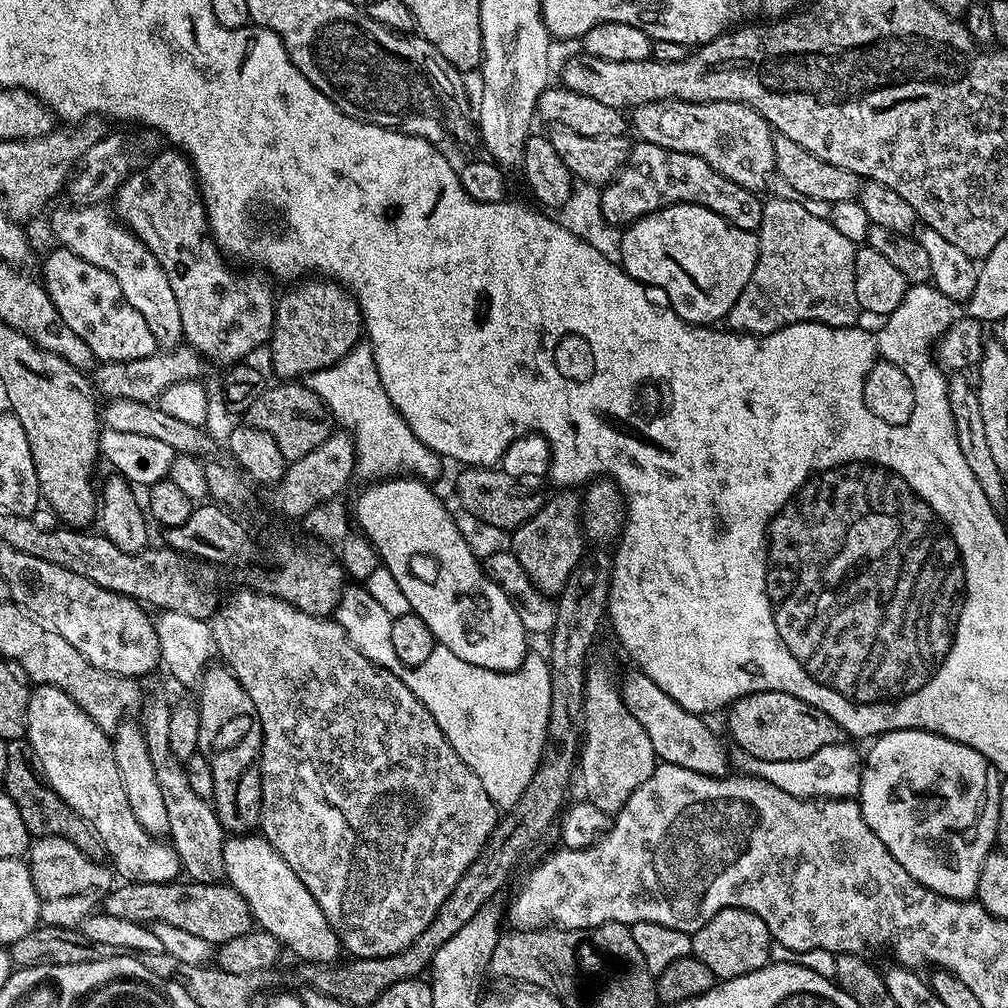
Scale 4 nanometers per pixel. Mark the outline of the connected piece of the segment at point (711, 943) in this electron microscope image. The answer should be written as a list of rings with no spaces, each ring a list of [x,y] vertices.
[[[727,908],[714,914],[714,918],[706,922],[706,926],[691,933],[691,938],[692,955],[706,962],[706,966],[710,966],[710,970],[720,982],[733,980],[742,974],[750,974],[754,970],[765,968],[770,963],[774,945],[766,922],[762,922],[758,914],[745,908]]]

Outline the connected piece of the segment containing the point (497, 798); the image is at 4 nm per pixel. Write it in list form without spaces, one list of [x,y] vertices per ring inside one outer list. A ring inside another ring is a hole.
[[[437,646],[425,664],[411,669],[407,675],[403,677],[404,685],[416,695],[422,702],[422,706],[426,706],[426,710],[430,710],[434,722],[438,722],[438,726],[442,730],[442,734],[446,734],[450,746],[454,746],[458,758],[462,758],[462,762],[466,762],[466,766],[470,766],[470,770],[474,770],[474,774],[478,774],[478,782],[482,782],[482,787],[486,789],[486,794],[490,794],[490,798],[496,803],[497,809],[507,810],[512,808],[522,796],[522,792],[530,784],[531,779],[534,778],[535,771],[538,770],[540,760],[543,758],[545,744],[548,741],[547,720],[550,718],[551,686],[547,659],[543,655],[540,657],[536,656],[536,654],[529,654],[518,670],[514,670],[513,672],[495,672],[494,670],[486,670],[482,666],[474,666],[473,664],[462,662],[462,658],[458,658],[450,650]]]

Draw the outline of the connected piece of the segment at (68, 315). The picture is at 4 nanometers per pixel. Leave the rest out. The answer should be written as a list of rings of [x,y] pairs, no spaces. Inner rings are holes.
[[[56,246],[44,260],[42,285],[58,314],[62,314],[62,322],[90,346],[97,361],[137,360],[158,351],[154,334],[150,334],[150,326],[146,326],[146,318],[126,302],[118,282],[114,282],[106,270],[94,266],[94,262],[86,262],[86,258],[78,258],[70,249]]]

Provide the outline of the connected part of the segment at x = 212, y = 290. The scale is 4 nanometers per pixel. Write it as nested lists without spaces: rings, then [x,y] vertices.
[[[161,150],[147,166],[130,174],[114,197],[114,215],[148,247],[150,254],[154,254],[154,258],[158,258],[165,268],[166,278],[170,278],[170,290],[174,290],[174,298],[178,298],[178,310],[182,313],[184,340],[205,361],[212,363],[213,360],[216,364],[231,366],[251,357],[248,355],[255,348],[263,349],[272,339],[277,301],[277,297],[272,296],[273,281],[256,270],[245,271],[248,273],[236,280],[232,273],[233,265],[212,239],[204,199],[200,197],[200,185],[196,183],[196,172],[192,169],[192,161],[183,152]]]

